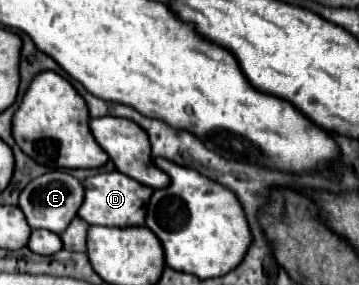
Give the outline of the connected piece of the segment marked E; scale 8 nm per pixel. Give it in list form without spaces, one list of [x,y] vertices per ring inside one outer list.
[[[49,170],[47,174],[31,180],[19,196],[19,208],[27,216],[31,228],[45,228],[55,234],[61,234],[67,228],[67,222],[77,216],[79,206],[83,204],[83,184],[61,170]]]

